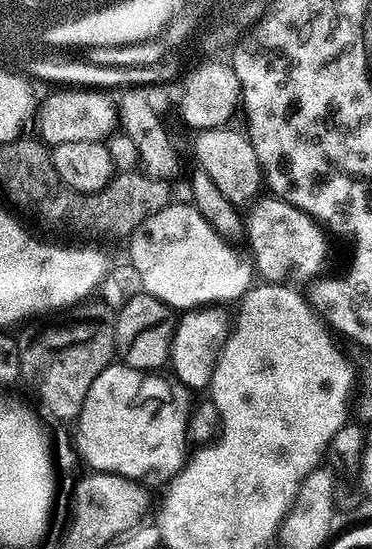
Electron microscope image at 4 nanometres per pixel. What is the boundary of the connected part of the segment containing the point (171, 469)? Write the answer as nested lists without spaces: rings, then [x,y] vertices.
[[[114,363],[95,378],[83,407],[75,418],[77,425],[77,447],[81,457],[90,466],[90,470],[99,473],[123,475],[132,481],[144,482],[145,477],[158,477],[161,483],[176,477],[187,460],[185,448],[190,448],[189,410],[191,408],[191,390],[172,375],[161,371],[136,369],[124,363]]]

